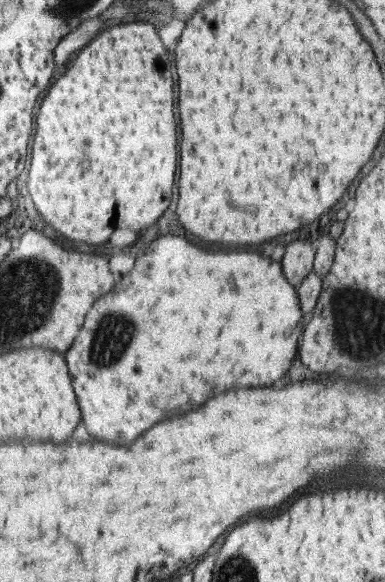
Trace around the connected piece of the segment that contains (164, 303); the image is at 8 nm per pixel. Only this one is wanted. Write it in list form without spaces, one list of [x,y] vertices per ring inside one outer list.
[[[163,236],[163,238],[155,240],[149,246],[149,250],[143,256],[137,258],[133,272],[123,276],[121,284],[113,286],[113,290],[117,290],[117,292],[105,294],[103,298],[99,298],[91,306],[89,318],[85,320],[79,336],[75,338],[75,346],[71,346],[64,353],[68,373],[72,378],[72,388],[81,410],[83,424],[87,426],[91,436],[95,436],[103,442],[109,442],[109,444],[113,444],[113,442],[121,444],[121,442],[127,442],[127,440],[135,440],[139,434],[143,434],[145,430],[149,430],[157,422],[167,420],[175,414],[185,414],[189,410],[195,410],[195,408],[203,406],[217,392],[225,392],[225,390],[231,390],[231,388],[255,388],[255,386],[263,388],[267,384],[273,384],[275,380],[283,378],[285,372],[289,370],[289,366],[291,366],[291,362],[297,354],[297,340],[293,336],[297,336],[305,327],[296,288],[293,288],[285,280],[279,262],[271,262],[269,258],[263,258],[263,256],[257,256],[257,254],[215,254],[215,252],[207,252],[207,250],[197,248],[197,246],[191,246],[191,242],[187,242],[181,236]]]

